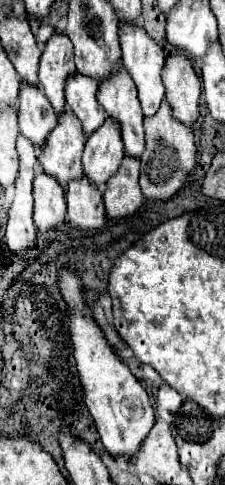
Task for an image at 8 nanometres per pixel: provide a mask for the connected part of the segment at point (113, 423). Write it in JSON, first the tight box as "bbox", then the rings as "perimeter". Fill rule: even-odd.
{"bbox":[59,269,155,459],"perimeter":[[[63,269],[59,273],[59,289],[69,305],[69,313],[71,313],[69,329],[71,329],[71,341],[75,347],[77,371],[81,377],[81,385],[85,389],[85,403],[97,425],[97,433],[105,449],[115,459],[135,457],[141,449],[143,439],[149,435],[155,423],[149,395],[145,387],[135,379],[135,375],[127,369],[127,365],[115,357],[103,331],[97,327],[97,323],[89,315],[89,309],[85,307],[81,281],[69,269]]]}

